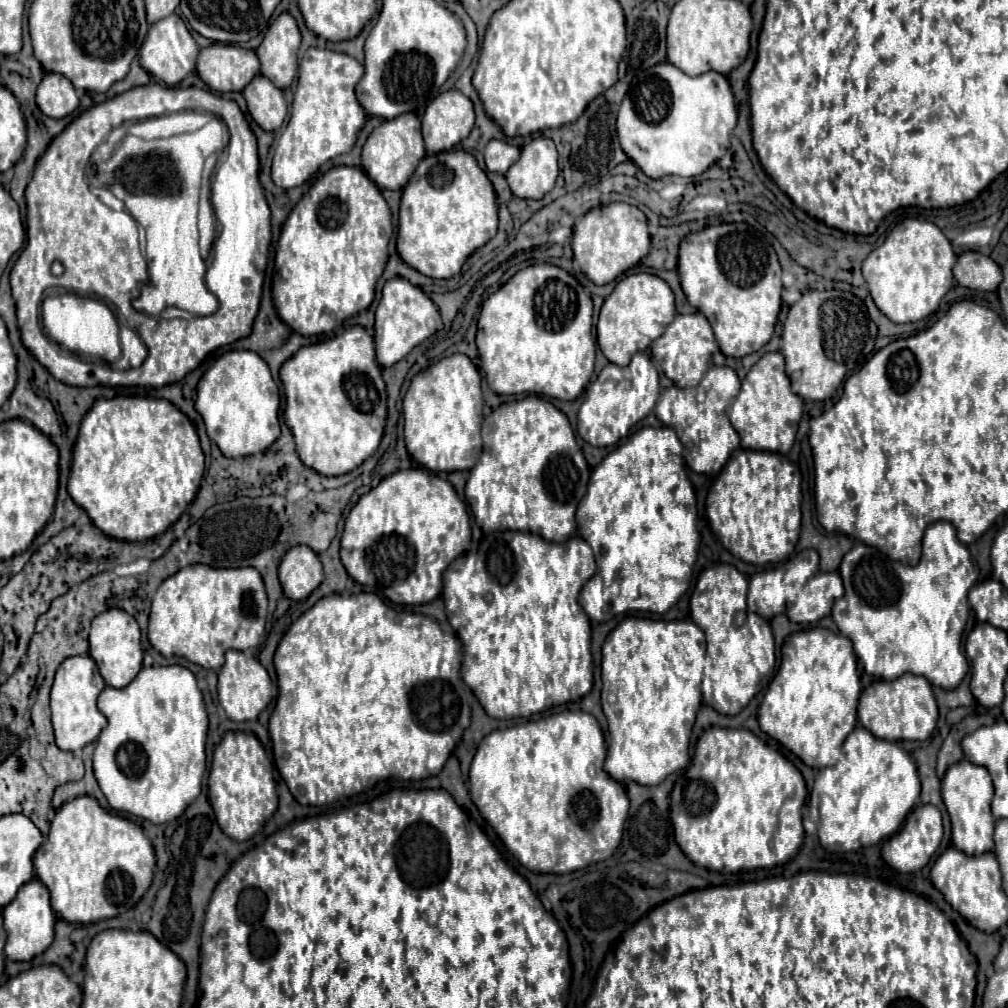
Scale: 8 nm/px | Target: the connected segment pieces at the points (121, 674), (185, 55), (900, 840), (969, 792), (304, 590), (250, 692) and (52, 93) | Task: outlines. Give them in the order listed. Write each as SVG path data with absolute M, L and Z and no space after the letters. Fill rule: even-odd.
M109 609L101 613L99 617L95 617L95 621L91 623L91 631L89 631L89 655L97 663L99 673L109 687L121 689L129 685L137 677L141 669L141 661L143 661L141 631L139 631L137 621L121 609Z
M173 13L171 17L165 17L163 21L157 21L155 25L149 27L149 33L139 49L139 63L149 75L157 77L159 81L167 85L177 85L195 71L197 55L199 55L199 47L195 39L187 31L187 25L181 21L181 17Z
M917 805L905 825L901 827L899 833L895 833L893 837L889 837L885 843L883 843L883 859L889 867L893 867L895 871L901 871L901 873L913 873L917 869L923 869L929 859L933 857L933 853L937 851L937 847L941 845L941 839L943 839L943 819L941 819L941 811L935 807L935 805Z
M963 759L947 769L943 777L941 793L943 793L943 803L947 807L947 813L951 817L953 845L967 855L983 855L983 853L993 851L995 819L991 815L993 781L991 781L989 771Z
M297 545L289 549L279 565L279 581L285 597L293 601L307 599L323 581L323 567L319 557L307 547Z
M227 651L225 653L225 665L219 671L219 705L227 713L231 721L249 721L257 719L257 715L269 705L275 695L275 687L265 671L265 667L251 655L241 651Z
M45 73L41 85L37 87L35 103L47 117L61 119L77 109L79 97L67 77L59 73Z

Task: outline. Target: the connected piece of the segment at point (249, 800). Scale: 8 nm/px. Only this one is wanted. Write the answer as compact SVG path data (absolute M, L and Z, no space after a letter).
M229 731L223 735L211 761L209 803L221 831L235 841L251 839L277 811L273 767L255 735L243 731Z

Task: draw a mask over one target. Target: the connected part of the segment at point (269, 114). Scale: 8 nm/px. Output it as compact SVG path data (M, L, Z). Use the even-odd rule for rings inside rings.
M257 75L245 89L243 97L247 101L247 111L251 119L263 131L277 131L287 117L287 103L281 93L267 77Z

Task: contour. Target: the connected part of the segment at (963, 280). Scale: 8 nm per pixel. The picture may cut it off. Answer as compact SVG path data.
M967 251L959 255L953 275L959 285L975 289L975 291L995 291L1001 283L1001 269L999 265L981 253Z

